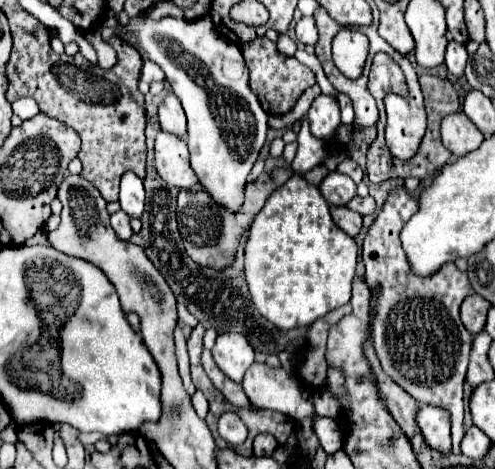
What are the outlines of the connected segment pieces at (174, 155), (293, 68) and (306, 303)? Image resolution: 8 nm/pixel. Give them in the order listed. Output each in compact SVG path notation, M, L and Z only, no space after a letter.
M159 131L155 139L155 169L167 185L191 189L197 183L189 165L187 143L179 137L169 137L169 133L163 131Z
M261 37L261 39L255 39L255 41L247 43L245 63L251 65L251 69L249 69L251 91L259 97L263 109L269 115L289 113L295 107L297 99L303 95L303 91L315 83L315 75L309 67L299 63L295 57L287 57L287 55L279 53L277 45L271 43L267 37Z
M307 117L301 119L301 131L297 143L299 143L299 151L291 164L299 164L299 171L294 169L293 175L279 189L275 189L271 197L265 201L263 209L257 213L251 225L249 241L245 245L245 277L249 279L251 299L259 309L259 313L267 317L273 325L279 325L281 329L311 325L327 311L349 303L355 265L357 265L355 241L333 223L329 215L329 203L325 201L325 197L321 197L319 187L303 177L307 171L323 163L327 157L327 149L323 141L311 135Z

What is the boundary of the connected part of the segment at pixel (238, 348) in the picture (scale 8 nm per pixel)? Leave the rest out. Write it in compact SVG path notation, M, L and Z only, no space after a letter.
M223 333L213 347L213 359L217 367L235 383L241 383L247 367L253 365L253 349L245 337L235 333Z

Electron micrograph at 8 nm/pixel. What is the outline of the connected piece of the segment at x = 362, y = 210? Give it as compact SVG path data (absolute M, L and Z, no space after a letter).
M353 197L347 203L347 207L357 211L359 215L371 215L375 211L375 201L373 201L373 197Z

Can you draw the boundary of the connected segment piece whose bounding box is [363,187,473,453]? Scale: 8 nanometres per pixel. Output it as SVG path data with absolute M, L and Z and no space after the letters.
M397 187L389 193L385 205L377 213L375 221L371 223L369 231L365 233L363 241L363 261L367 267L365 281L367 285L375 287L381 285L381 293L373 297L373 307L377 309L377 317L373 323L373 341L377 357L381 357L381 365L385 373L401 385L415 401L441 407L451 415L451 427L453 427L453 453L459 453L459 443L463 439L463 383L465 383L465 371L469 361L469 349L471 349L471 333L463 327L459 319L459 305L461 301L473 291L469 277L461 273L455 265L447 265L447 269L441 269L435 273L435 277L415 277L407 265L407 257L401 249L399 233L403 225L411 219L411 215L417 209L417 201L405 191L405 187Z

